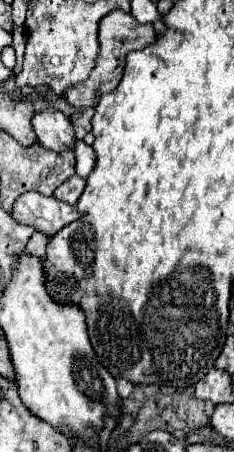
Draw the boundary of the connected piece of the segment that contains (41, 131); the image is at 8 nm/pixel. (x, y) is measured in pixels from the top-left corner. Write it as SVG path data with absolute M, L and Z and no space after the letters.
M45 108L31 118L31 124L43 148L51 152L73 150L73 144L75 144L73 126L69 124L69 118L63 112Z

